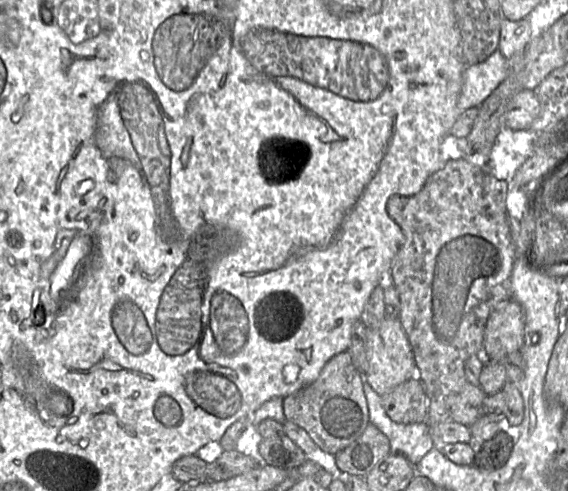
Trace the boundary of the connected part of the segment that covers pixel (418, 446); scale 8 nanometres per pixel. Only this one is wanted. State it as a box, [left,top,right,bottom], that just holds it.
[362,376,434,466]

